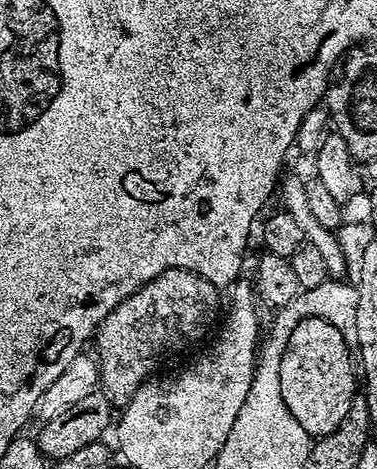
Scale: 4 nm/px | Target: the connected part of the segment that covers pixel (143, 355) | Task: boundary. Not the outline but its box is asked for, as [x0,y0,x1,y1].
[95,267,219,409]

